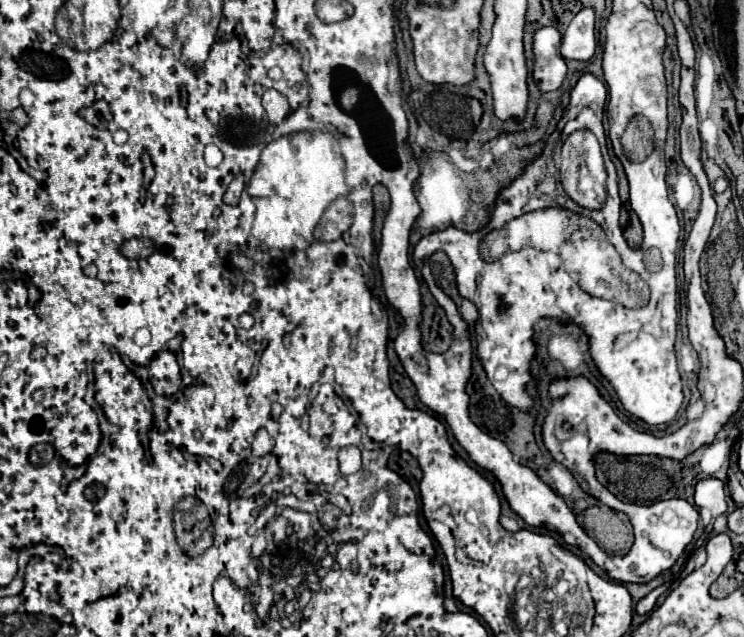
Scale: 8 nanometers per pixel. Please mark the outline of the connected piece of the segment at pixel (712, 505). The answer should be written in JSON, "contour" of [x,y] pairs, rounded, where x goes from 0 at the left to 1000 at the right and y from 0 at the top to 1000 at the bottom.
{"contour":[[[964,750],[942,754],[934,763],[934,791],[937,791],[937,797],[953,797],[958,810],[972,807],[977,801],[972,757]]]}

